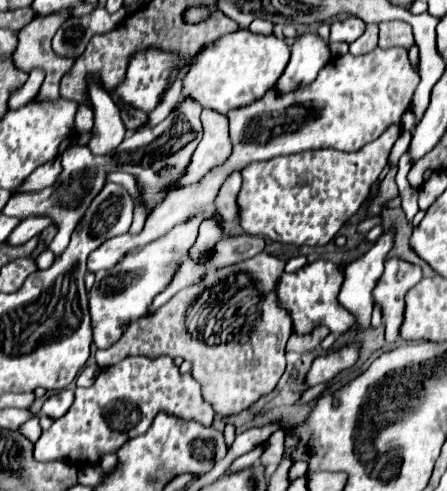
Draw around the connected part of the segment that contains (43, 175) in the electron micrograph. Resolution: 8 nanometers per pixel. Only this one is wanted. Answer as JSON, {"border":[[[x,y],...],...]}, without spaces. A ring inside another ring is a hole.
{"border":[[[56,158],[56,160],[52,160],[52,164],[44,164],[44,168],[38,168],[16,192],[42,190],[44,186],[52,186],[58,174],[60,174],[60,162],[58,162],[58,158]]]}

